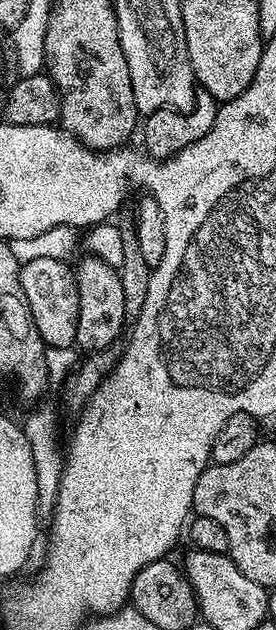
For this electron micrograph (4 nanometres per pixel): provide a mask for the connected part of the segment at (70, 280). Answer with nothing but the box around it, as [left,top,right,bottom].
[21,257,79,348]

